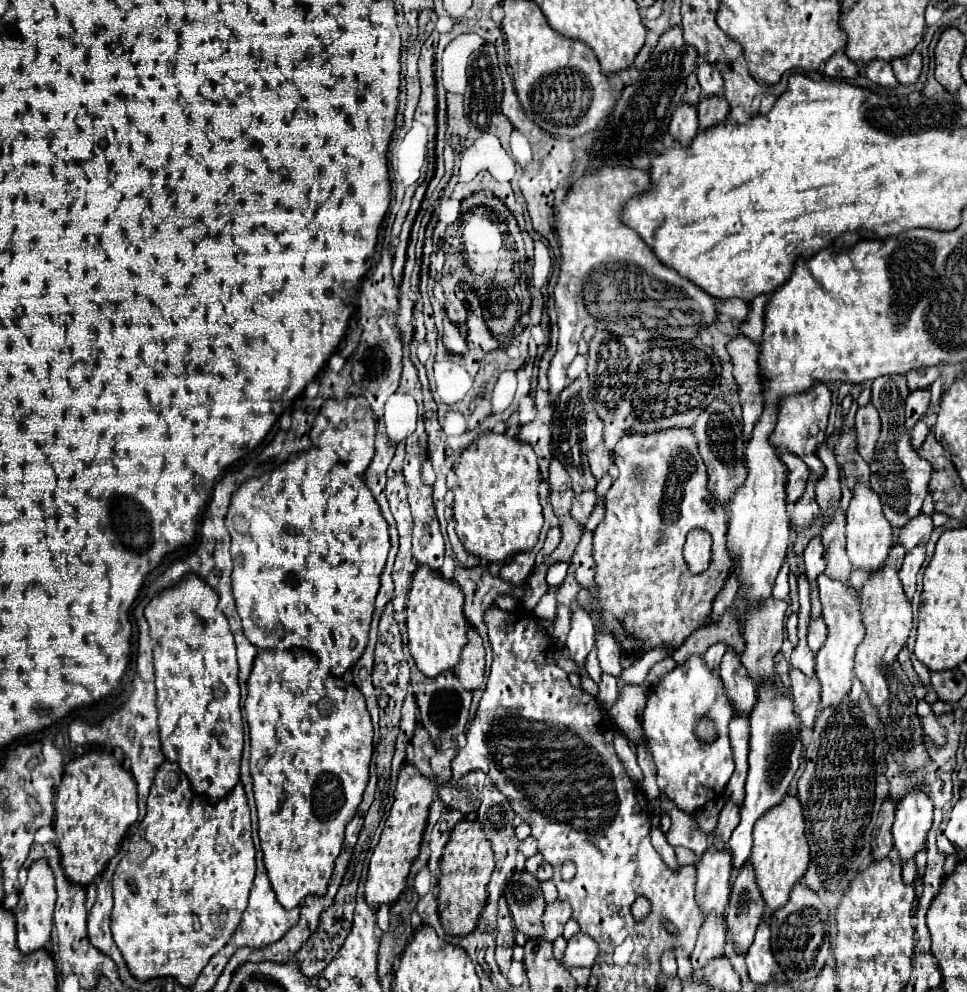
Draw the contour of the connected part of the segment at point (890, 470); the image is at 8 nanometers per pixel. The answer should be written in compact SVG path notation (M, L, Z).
M903 374L881 376L871 384L871 402L881 416L881 436L875 446L875 458L871 460L871 486L879 492L885 518L891 526L901 528L909 518L915 518L921 512L925 494L929 492L931 464L917 454L911 446L911 436L905 430L905 400L909 396L909 386Z

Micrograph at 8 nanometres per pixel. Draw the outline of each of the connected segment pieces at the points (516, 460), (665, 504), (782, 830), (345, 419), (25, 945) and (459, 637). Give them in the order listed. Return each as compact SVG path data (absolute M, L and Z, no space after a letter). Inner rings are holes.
M483 434L461 454L455 472L459 482L453 488L453 518L467 552L489 562L503 562L535 546L543 514L537 494L539 466L529 444L505 434Z
M675 426L651 434L627 434L617 442L613 456L621 474L605 494L605 518L593 534L593 558L597 564L595 590L603 604L605 628L619 638L627 652L647 652L665 642L679 648L689 634L703 628L705 616L711 612L711 602L731 572L733 558L725 550L727 510L707 490L707 470L691 428ZM695 528L703 528L713 536L713 562L701 574L691 574L683 560L685 538ZM659 534L665 534L665 542L659 542Z
M787 796L779 806L769 810L755 822L751 862L755 866L757 884L763 900L771 910L779 910L789 900L791 888L805 876L809 866L809 846L805 838L805 816L797 796Z
M349 398L343 402L335 402L335 400L327 400L323 404L323 408L319 410L309 438L313 442L313 446L317 448L325 448L327 444L333 446L333 450L339 456L339 462L349 464L359 476L365 474L367 466L371 464L373 458L373 438L375 438L375 418L371 414L371 410L363 410L361 408L363 398Z
M45 860L35 862L29 868L29 876L25 886L19 892L19 904L15 908L17 918L17 946L23 954L31 954L33 950L43 950L49 942L53 928L53 908L55 908L55 878Z
M419 566L413 574L411 590L407 596L407 638L409 652L417 668L427 676L435 678L445 670L455 670L461 660L461 650L467 642L469 622L463 614L463 592L455 582L445 580L429 566Z

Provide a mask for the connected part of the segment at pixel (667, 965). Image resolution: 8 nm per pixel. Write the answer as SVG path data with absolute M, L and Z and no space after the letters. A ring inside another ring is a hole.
M665 950L661 956L661 970L665 976L677 976L677 962L673 950Z

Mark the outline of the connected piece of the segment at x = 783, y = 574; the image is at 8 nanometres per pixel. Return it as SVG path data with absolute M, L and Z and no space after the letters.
M787 562L781 566L777 578L775 578L775 584L773 584L773 596L775 598L787 598L789 596L789 570L785 570L785 566L789 566Z

